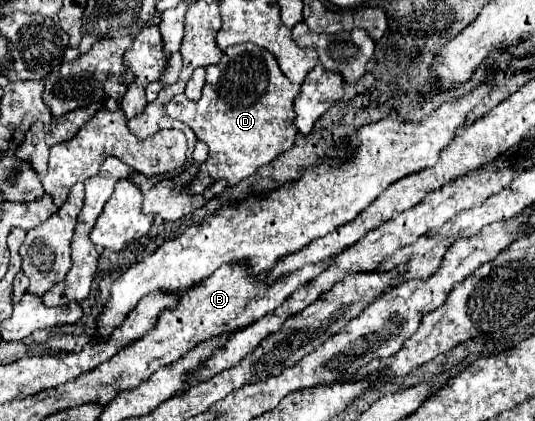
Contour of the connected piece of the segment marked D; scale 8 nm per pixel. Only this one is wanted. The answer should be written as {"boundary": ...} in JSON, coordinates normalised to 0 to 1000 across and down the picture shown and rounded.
{"boundary":[[[437,107],[426,112],[411,140],[411,150],[393,154],[385,164],[385,202],[378,216],[374,240],[355,240],[344,221],[329,226],[314,249],[310,264],[321,283],[340,287],[351,297],[374,335],[381,335],[393,354],[389,378],[374,392],[378,416],[389,411],[389,435],[419,425],[426,439],[441,439],[456,420],[479,411],[482,397],[505,387],[523,363],[538,359],[550,344],[557,306],[550,302],[550,240],[561,221],[561,207],[542,197],[535,178],[523,169],[508,126],[482,107]]]}

